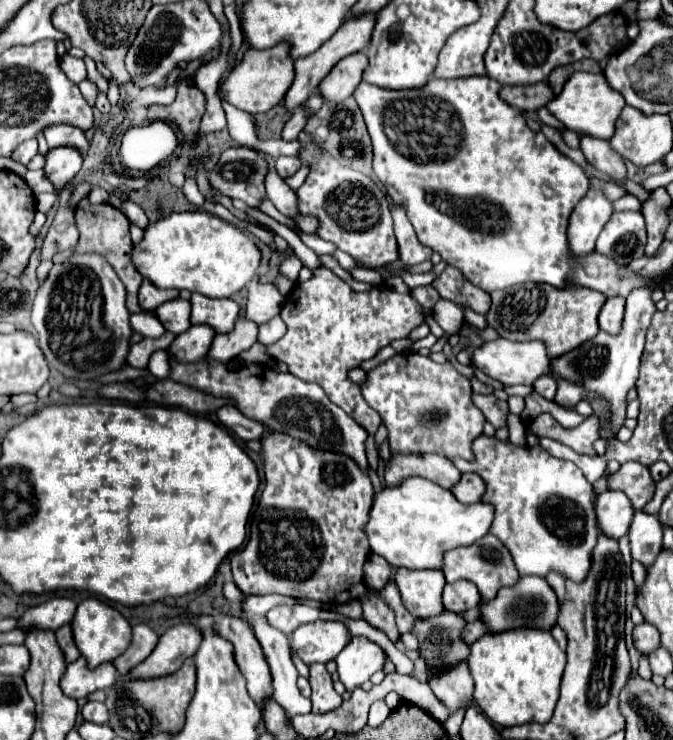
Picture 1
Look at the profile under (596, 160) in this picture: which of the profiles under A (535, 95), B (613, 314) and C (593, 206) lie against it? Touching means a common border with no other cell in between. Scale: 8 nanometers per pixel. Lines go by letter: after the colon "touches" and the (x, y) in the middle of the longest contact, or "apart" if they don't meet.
A: apart
B: apart
C: apart

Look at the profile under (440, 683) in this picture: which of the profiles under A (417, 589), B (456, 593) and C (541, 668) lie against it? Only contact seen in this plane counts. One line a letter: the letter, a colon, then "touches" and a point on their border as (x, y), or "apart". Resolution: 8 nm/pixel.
A: apart
B: apart
C: touches (472, 682)

